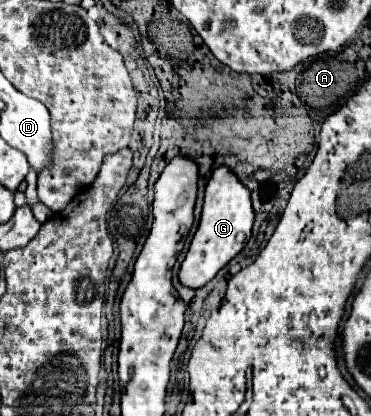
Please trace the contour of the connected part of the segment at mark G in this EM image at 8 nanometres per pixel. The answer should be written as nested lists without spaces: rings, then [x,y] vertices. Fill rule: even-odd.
[[[219,166],[211,174],[205,188],[201,222],[179,270],[181,284],[187,288],[205,286],[233,256],[237,256],[243,250],[245,242],[251,236],[253,218],[255,218],[255,212],[251,206],[249,190],[241,184],[241,180],[227,166]]]

